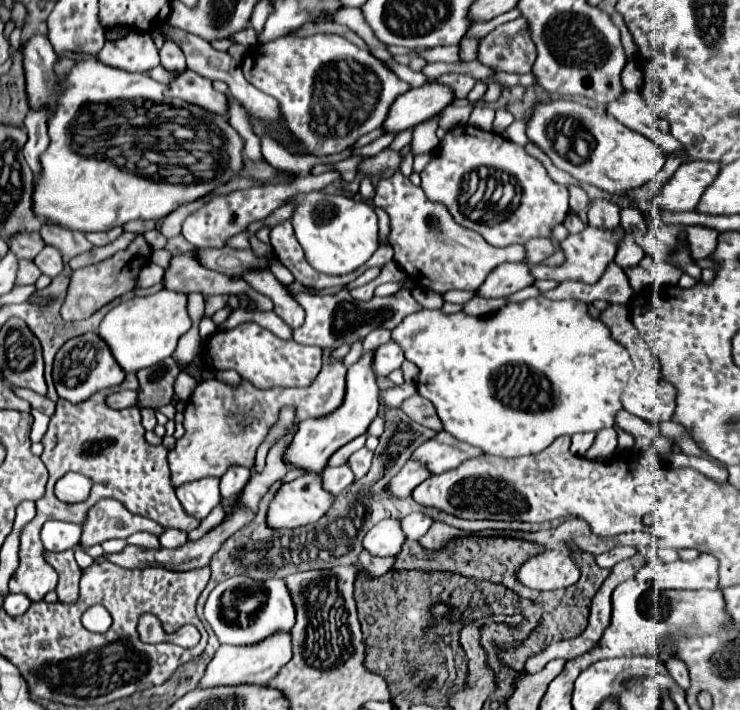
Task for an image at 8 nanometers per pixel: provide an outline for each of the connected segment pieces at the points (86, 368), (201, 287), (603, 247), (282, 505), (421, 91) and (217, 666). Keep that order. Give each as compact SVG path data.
M86 332L68 340L54 358L54 386L60 398L68 402L86 402L90 394L96 394L106 388L114 388L124 382L124 370L116 364L110 354L110 348L96 332Z
M192 248L190 252L184 252L184 254L172 258L172 264L164 274L164 284L168 290L176 290L176 292L184 292L184 294L202 292L204 296L246 292L256 302L258 310L274 308L274 304L268 296L262 296L256 290L252 290L242 278L230 280L226 274L218 274L214 270L202 268L202 262L198 262L198 258L194 258L194 254L198 254L198 250Z
M588 226L582 232L572 234L562 242L562 250L566 256L562 266L544 266L544 264L542 266L530 266L530 274L534 280L556 280L556 282L578 280L578 282L594 284L604 274L608 264L614 260L614 254L618 252L618 246L628 232L630 230L626 230L624 226L618 226L618 230L594 230L592 226Z
M304 474L278 488L270 502L266 524L270 528L298 528L318 522L332 506L332 496L322 488L320 476Z
M428 82L420 88L412 88L394 100L394 106L390 106L390 114L382 124L382 130L384 134L398 134L416 128L420 122L446 108L452 100L452 90L438 82Z
M276 634L254 646L220 646L206 668L206 674L198 682L198 688L216 686L240 686L240 684L266 684L276 672L292 658L290 634Z

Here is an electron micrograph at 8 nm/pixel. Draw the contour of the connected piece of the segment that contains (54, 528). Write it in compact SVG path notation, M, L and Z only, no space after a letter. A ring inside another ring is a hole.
M50 520L42 526L42 544L46 550L60 552L78 546L78 542L80 542L80 526L60 520Z

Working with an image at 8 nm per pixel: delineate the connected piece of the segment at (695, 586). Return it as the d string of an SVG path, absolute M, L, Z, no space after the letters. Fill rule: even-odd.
M700 554L696 560L684 562L684 560L676 560L672 564L660 564L658 568L648 568L644 566L638 576L642 576L650 586L658 588L658 590L666 590L666 588L678 588L678 590L716 590L718 586L718 560L710 554Z

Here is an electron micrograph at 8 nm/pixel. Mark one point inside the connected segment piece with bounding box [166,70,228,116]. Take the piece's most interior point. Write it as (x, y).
(190, 87)

